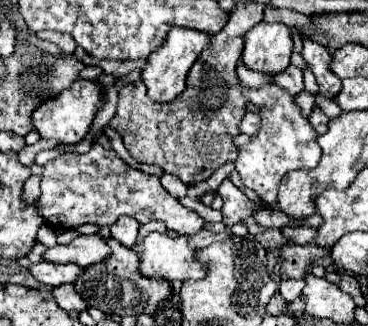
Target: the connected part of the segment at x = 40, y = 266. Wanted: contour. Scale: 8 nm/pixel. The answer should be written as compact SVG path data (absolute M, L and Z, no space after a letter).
M40 261L28 267L28 271L32 273L34 279L38 279L40 283L48 285L48 287L58 287L64 283L72 283L74 277L78 277L78 273L82 273L82 267L74 265L74 263L48 263L48 261Z

